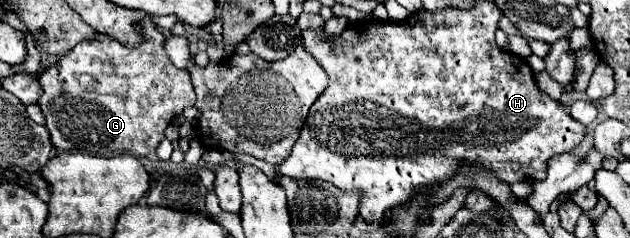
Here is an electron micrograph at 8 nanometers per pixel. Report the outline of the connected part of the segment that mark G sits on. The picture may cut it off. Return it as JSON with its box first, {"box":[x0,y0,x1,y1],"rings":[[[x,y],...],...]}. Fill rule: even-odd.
{"box":[39,19,195,161],"rings":[[[147,19],[141,21],[143,41],[139,47],[129,49],[107,35],[95,35],[91,41],[81,41],[65,57],[53,63],[47,71],[41,73],[39,81],[43,95],[39,107],[45,115],[45,127],[51,133],[51,143],[61,151],[81,151],[87,155],[115,157],[115,155],[133,155],[157,161],[157,145],[165,139],[165,127],[183,113],[185,107],[193,105],[195,93],[189,73],[177,69],[165,53],[165,35],[157,25]]]}

